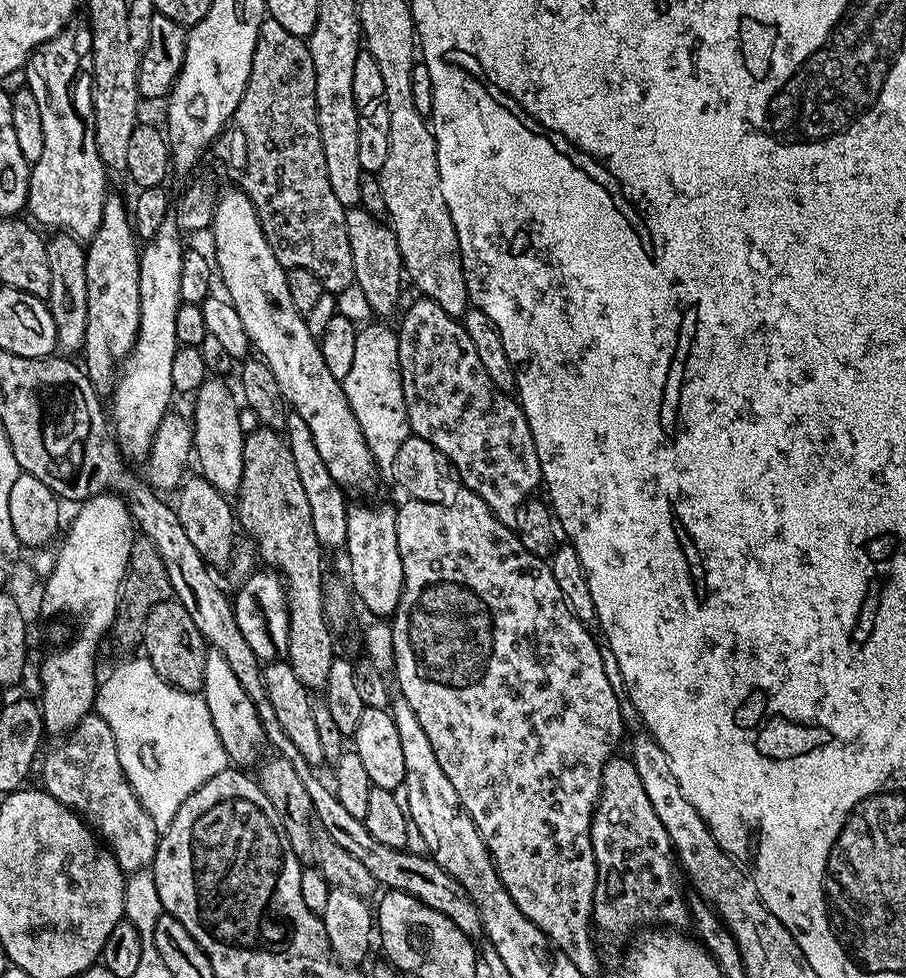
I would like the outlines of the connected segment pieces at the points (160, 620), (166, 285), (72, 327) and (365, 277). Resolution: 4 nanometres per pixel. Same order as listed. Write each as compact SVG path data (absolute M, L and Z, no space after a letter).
M163 600L154 606L154 610L150 610L150 618L146 618L142 651L166 683L184 692L199 693L203 689L204 667L210 648L179 600Z
M175 219L162 222L162 230L143 245L140 254L140 325L132 352L110 393L110 424L115 441L125 457L147 457L159 423L170 412L168 403L174 399L170 382L170 366L178 347L174 334L174 318L182 303L178 278L182 274L182 258L186 251L180 245L182 233Z
M56 234L53 235L53 240L50 239L46 244L46 251L48 254L48 269L50 270L50 290L48 291L48 299L46 301L50 314L54 318L54 326L56 327L56 343L59 351L64 354L76 354L81 351L84 347L84 339L86 338L86 318L88 317L88 295L86 294L86 266L84 265L84 258L86 255L86 248L81 241L77 240L76 237L67 234Z
M364 206L349 208L345 211L346 234L350 238L350 258L354 258L355 285L366 296L371 311L377 317L388 318L400 304L400 279L405 279L404 259L400 256L396 236L383 219L371 216Z

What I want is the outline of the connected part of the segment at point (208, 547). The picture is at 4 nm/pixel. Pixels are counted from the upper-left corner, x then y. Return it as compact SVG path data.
M202 474L189 475L180 484L174 509L181 520L182 529L190 538L191 545L198 550L205 562L213 569L226 569L233 563L234 553L237 551L236 532L238 521L234 511L234 504L225 493L219 492L213 484Z

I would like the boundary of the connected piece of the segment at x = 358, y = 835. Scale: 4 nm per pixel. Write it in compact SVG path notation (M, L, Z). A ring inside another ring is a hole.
M312 766L305 768L300 777L306 790L310 793L315 823L319 827L320 824L324 827L321 828L323 835L338 842L338 846L342 846L342 850L354 854L354 858L358 858L358 862L362 862L362 866L366 866L366 870L370 870L370 874L374 874L377 885L393 892L405 892L418 898L418 902L430 906L430 910L438 910L438 914L446 914L446 918L450 918L450 922L454 922L454 926L458 926L458 930L462 930L462 934L466 934L470 938L484 936L478 906L474 906L470 894L466 894L466 890L462 890L462 886L457 880L450 878L450 874L446 874L446 870L442 870L442 866L438 866L431 855L416 856L407 850L382 846L382 842L370 838L370 830L366 830L364 822L354 818L342 807L342 802L338 802L335 791L329 785L327 788L320 781L320 776L314 768Z

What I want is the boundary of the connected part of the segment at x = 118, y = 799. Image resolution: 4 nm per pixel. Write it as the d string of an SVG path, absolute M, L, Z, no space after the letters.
M89 714L86 718L82 718L82 722L78 722L76 728L72 729L71 732L63 737L62 743L64 743L64 745L62 745L61 748L56 748L48 757L46 757L47 755L43 757L43 760L45 759L44 769L40 772L41 778L44 779L44 784L42 784L43 791L50 793L58 802L62 802L64 807L71 808L73 813L79 816L81 821L87 824L91 831L96 833L97 837L102 841L103 847L111 852L113 861L120 868L121 873L131 874L145 871L145 869L151 865L153 858L156 857L156 847L160 844L161 833L158 831L158 828L156 832L156 824L152 821L151 814L144 809L147 807L145 807L141 800L134 794L134 790L130 786L130 782L122 770L122 762L118 762L118 746L116 745L114 734L110 734L110 726L106 726L106 722L100 716Z

